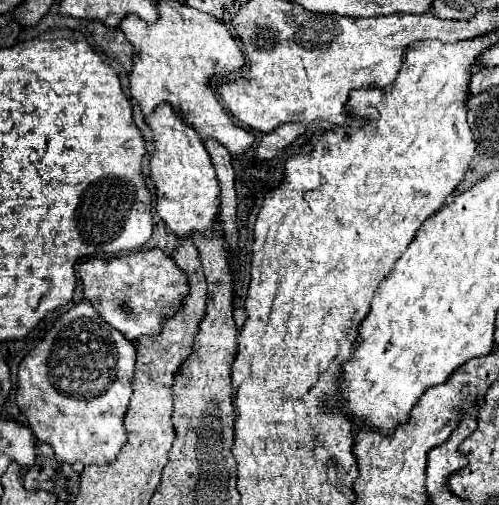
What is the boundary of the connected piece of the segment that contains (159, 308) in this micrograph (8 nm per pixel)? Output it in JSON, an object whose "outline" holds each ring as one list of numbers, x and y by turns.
{"outline":[[160,249,138,251,114,259,88,259,78,265,78,273,84,285,84,297,92,301,94,309,108,325,130,341,142,335,158,335,164,321,178,313,178,307,182,307,188,295,186,273]]}

